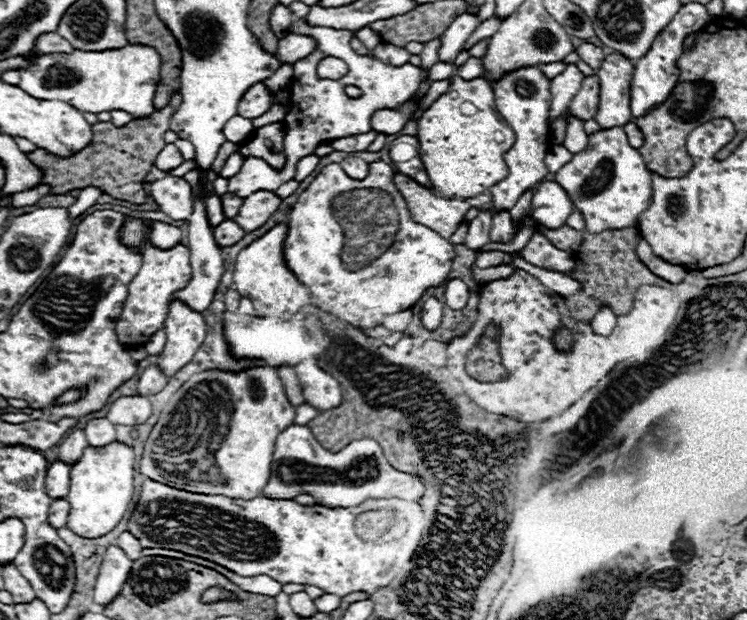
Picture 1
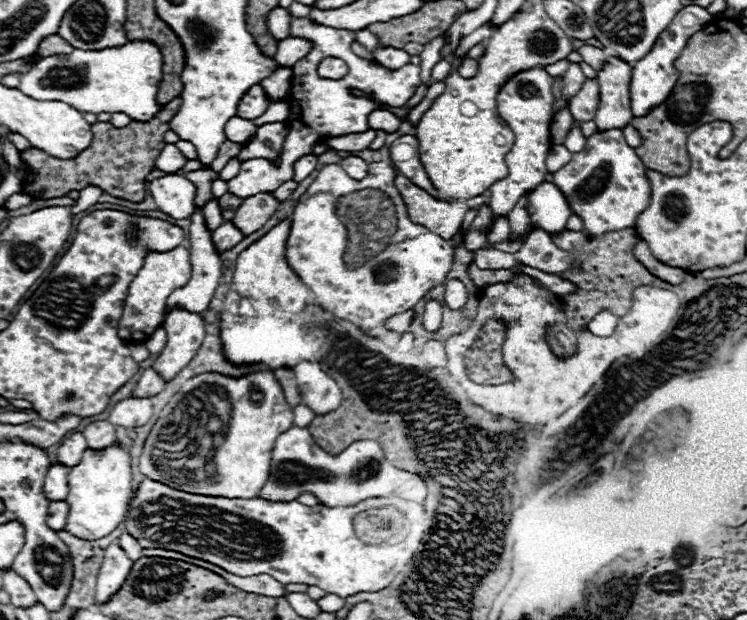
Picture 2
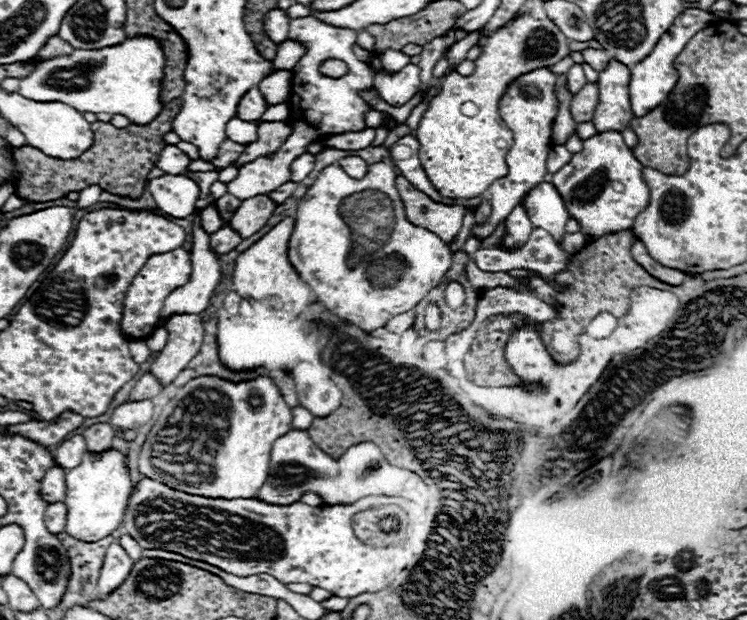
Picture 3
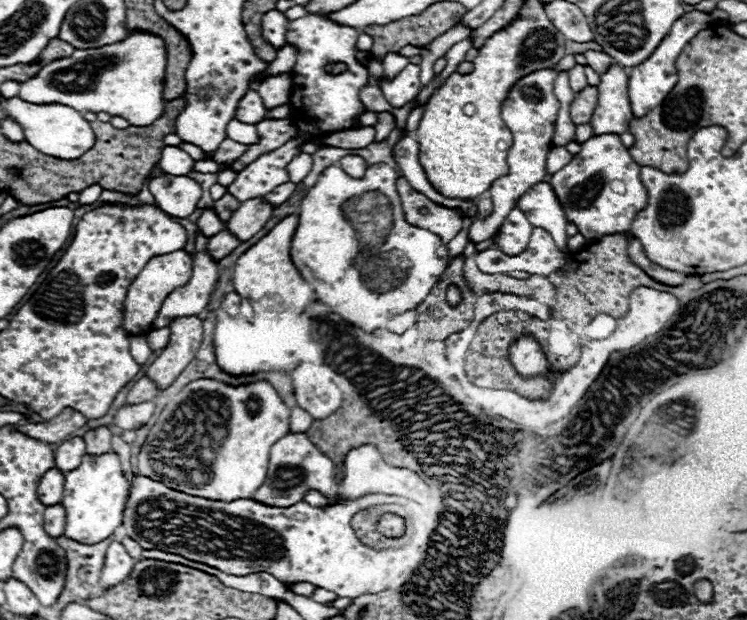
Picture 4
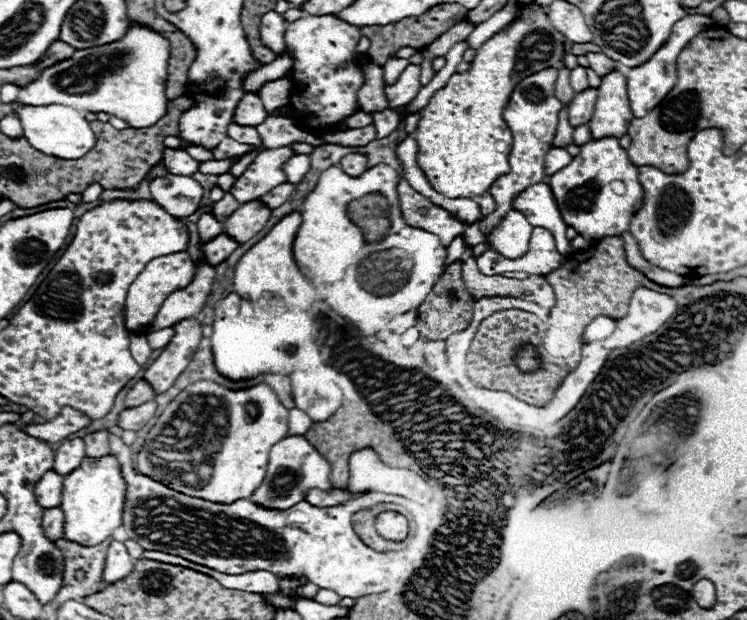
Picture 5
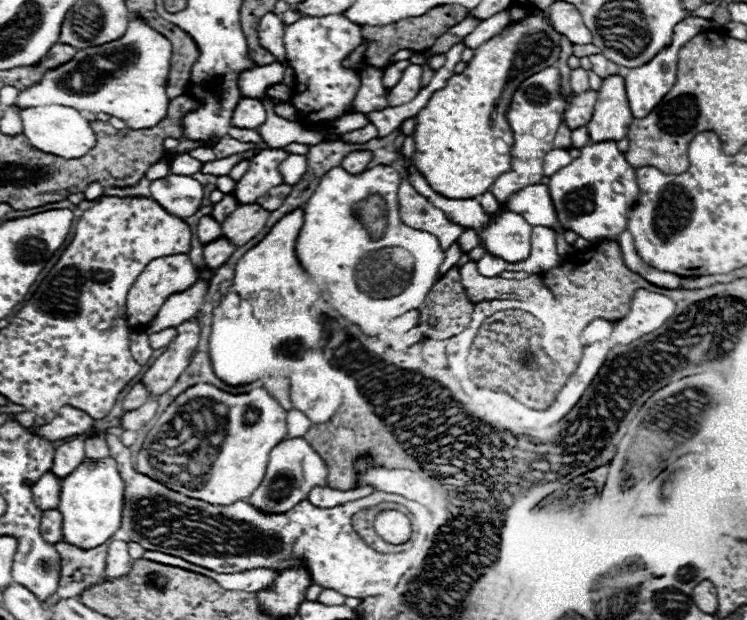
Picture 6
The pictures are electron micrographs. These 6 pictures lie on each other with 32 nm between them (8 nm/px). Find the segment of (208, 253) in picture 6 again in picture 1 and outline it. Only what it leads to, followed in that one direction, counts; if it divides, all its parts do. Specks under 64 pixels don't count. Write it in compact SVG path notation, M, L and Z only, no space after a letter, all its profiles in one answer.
M228 218L214 228L214 236L216 236L216 242L218 242L220 246L234 244L234 242L238 242L244 234L246 234L246 232L244 232L234 220L228 220Z

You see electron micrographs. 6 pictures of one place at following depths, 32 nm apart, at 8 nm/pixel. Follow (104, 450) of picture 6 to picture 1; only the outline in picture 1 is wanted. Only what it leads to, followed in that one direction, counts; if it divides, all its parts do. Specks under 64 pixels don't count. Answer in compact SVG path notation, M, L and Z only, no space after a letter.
M92 418L86 424L84 432L88 436L90 446L104 446L104 444L116 440L116 426L110 424L106 418Z

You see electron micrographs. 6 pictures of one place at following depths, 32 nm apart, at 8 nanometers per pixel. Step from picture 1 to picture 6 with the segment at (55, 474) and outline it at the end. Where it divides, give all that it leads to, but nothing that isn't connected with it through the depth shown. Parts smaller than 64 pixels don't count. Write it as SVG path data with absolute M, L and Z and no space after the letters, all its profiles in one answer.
M46 472L34 486L32 494L36 496L36 506L38 508L56 508L60 502L60 490L62 490L62 478L54 476L52 472Z

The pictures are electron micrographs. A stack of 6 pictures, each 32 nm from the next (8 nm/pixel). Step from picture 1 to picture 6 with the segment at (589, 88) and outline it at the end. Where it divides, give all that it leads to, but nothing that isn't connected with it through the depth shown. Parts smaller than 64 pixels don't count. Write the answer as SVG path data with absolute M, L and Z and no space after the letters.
M586 90L586 92L580 92L572 98L570 102L570 108L566 110L566 124L576 130L580 126L586 126L592 118L592 112L594 112L594 104L596 104L596 92L594 90Z

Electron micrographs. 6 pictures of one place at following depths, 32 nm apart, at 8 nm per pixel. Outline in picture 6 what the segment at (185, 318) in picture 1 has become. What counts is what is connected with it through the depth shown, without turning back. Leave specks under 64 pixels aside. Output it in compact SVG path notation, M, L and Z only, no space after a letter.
M196 320L182 322L176 328L176 332L178 332L176 338L166 346L164 354L156 358L156 362L148 368L148 372L142 378L142 382L148 386L152 396L160 396L168 392L176 384L180 374L186 370L186 366L190 364L196 352L200 340L198 322Z

